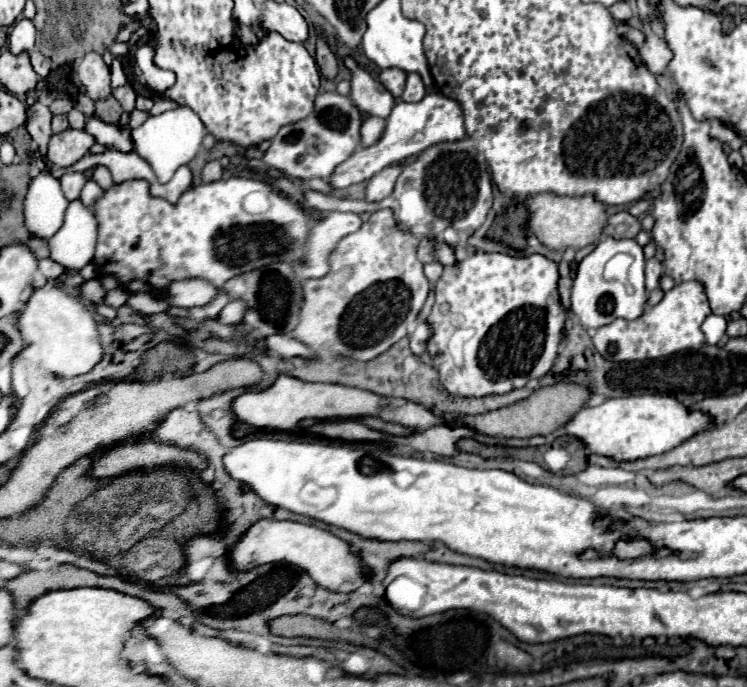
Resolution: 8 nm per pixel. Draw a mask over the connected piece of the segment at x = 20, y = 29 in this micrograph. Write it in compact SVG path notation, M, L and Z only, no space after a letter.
M22 18L22 20L18 20L16 24L10 26L10 32L8 32L8 50L12 54L32 52L34 50L34 40L36 40L34 24L30 20Z

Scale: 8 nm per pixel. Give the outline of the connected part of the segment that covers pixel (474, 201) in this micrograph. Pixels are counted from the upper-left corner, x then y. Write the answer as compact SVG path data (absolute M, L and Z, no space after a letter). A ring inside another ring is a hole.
M466 136L462 140L440 142L426 148L414 162L410 162L402 170L396 180L394 192L378 204L368 204L364 200L342 200L324 192L304 190L302 206L306 210L342 210L356 214L390 208L402 230L408 230L420 238L440 236L448 226L452 226L454 230L476 230L484 224L486 214L492 208L492 178L484 154L480 154L476 148L476 140L472 140L472 136Z

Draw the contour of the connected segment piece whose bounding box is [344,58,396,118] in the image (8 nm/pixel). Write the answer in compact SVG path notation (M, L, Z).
M346 58L344 62L352 68L352 90L348 96L352 104L356 104L356 108L368 116L388 118L396 104L394 96L376 78L372 78L370 72L358 68L352 58Z

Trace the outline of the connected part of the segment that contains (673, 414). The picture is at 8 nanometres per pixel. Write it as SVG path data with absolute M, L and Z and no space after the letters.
M642 394L642 396L624 396L612 398L596 408L580 410L568 424L566 432L580 438L588 452L610 456L614 460L638 460L656 454L664 454L676 444L688 440L696 432L712 428L712 416L690 410L678 398L668 394Z

